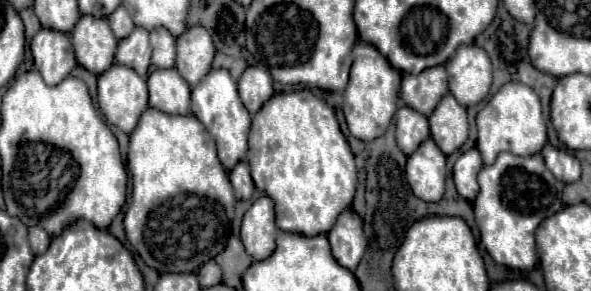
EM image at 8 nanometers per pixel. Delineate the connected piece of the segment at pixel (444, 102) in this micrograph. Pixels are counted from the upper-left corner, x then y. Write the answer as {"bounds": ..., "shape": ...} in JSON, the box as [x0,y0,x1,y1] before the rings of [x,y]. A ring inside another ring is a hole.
{"bounds":[428,94,468,154],"shape":[[[450,94],[440,100],[428,122],[432,140],[438,144],[438,148],[442,148],[444,154],[454,154],[468,138],[466,108],[460,106]]]}

